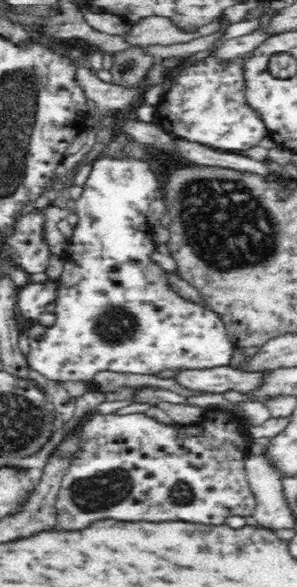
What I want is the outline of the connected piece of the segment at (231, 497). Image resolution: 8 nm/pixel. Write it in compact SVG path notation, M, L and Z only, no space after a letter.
M205 407L203 411L202 419L193 425L163 424L143 413L89 413L78 434L79 449L63 476L63 488L57 496L55 528L81 530L91 520L99 518L125 522L183 520L223 526L231 516L253 516L257 501L245 469L252 440L249 436L251 424L244 414L237 415L225 408Z

